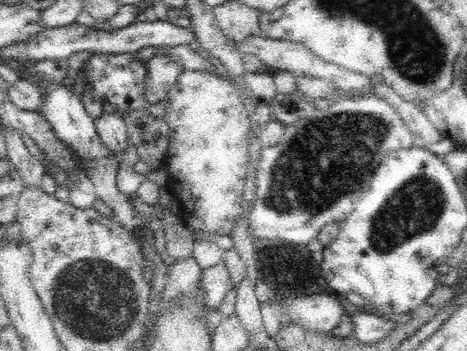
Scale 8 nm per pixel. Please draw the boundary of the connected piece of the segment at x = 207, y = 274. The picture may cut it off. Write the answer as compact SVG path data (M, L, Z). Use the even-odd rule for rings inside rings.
M222 259L216 265L203 269L201 287L205 291L205 308L219 309L228 291L234 288L228 268Z

